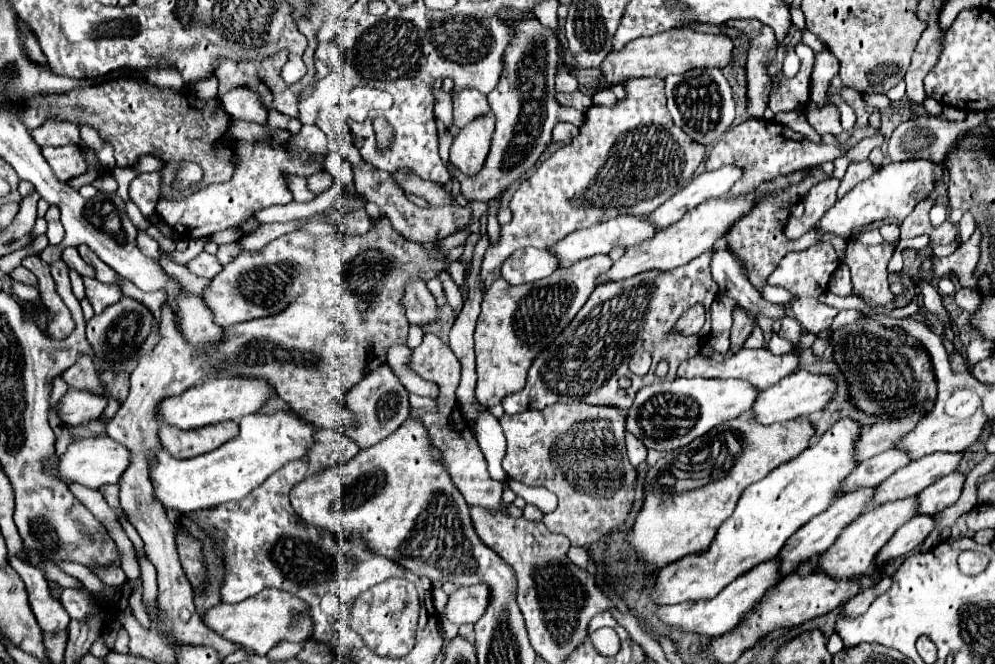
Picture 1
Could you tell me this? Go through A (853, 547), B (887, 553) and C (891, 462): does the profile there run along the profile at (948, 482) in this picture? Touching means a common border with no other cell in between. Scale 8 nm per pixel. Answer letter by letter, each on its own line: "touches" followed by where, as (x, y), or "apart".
A: touches (917, 503)
B: touches (926, 513)
C: apart

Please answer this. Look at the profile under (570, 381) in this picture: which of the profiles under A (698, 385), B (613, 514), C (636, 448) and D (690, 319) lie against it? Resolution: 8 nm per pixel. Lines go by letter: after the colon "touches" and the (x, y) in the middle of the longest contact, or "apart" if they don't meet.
A: touches (633, 401)
B: touches (566, 402)
C: apart
D: touches (683, 315)

